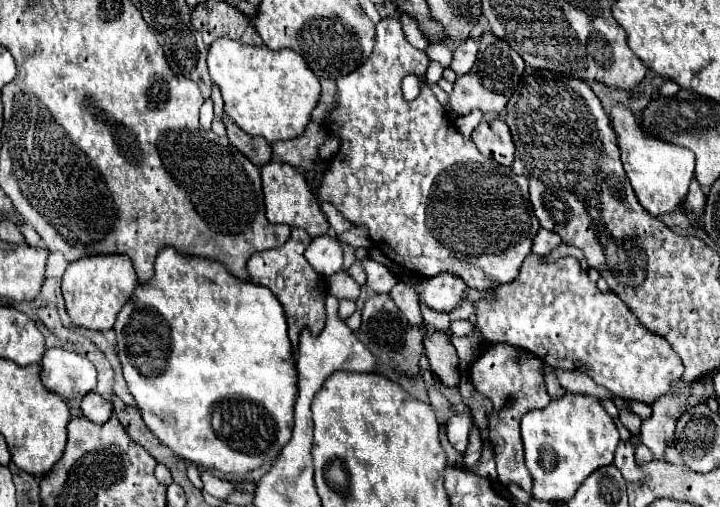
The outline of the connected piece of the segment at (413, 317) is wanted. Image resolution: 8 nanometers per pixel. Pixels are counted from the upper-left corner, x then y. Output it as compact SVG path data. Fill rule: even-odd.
M396 283L396 287L392 287L390 295L396 301L396 305L400 307L400 311L406 315L406 319L412 327L422 327L424 325L422 315L420 315L418 295L416 295L416 291L412 291L412 287L408 287L404 283Z

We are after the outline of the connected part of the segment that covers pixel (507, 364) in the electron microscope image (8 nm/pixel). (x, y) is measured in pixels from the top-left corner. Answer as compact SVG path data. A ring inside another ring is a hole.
M496 343L488 349L484 349L476 361L472 363L470 377L482 395L486 395L494 411L490 413L490 443L494 451L494 461L498 469L498 481L502 485L508 485L510 481L520 485L524 491L532 491L532 475L528 473L524 465L524 447L520 439L520 419L524 413L532 409L542 409L550 397L546 393L546 383L544 377L540 375L542 361L534 359L534 355L528 355L528 359L520 359L518 351L512 345Z

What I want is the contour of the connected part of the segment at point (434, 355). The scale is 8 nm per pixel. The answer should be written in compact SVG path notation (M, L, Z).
M434 331L432 335L424 337L424 349L430 359L430 369L440 379L440 383L446 387L456 387L460 383L460 359L456 355L454 345L450 343L450 337L446 333Z

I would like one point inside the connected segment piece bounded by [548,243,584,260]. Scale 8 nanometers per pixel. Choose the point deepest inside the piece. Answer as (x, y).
(563, 249)

